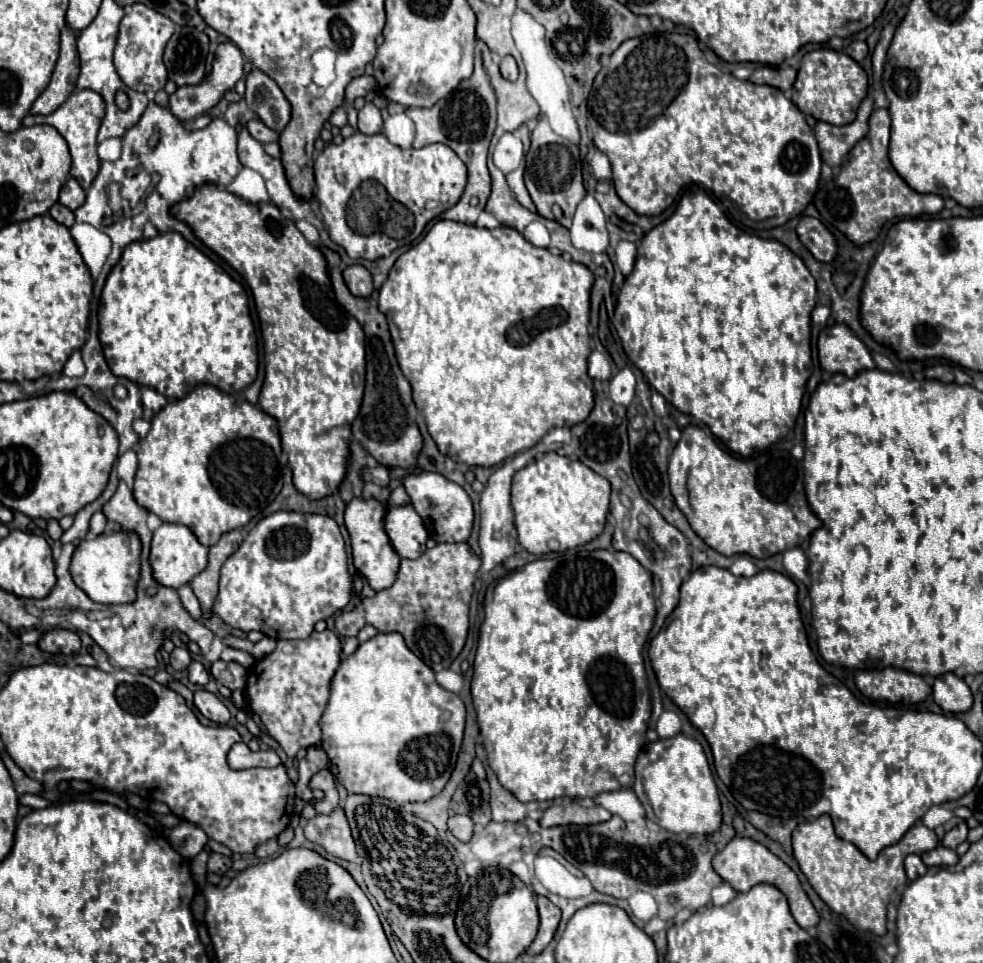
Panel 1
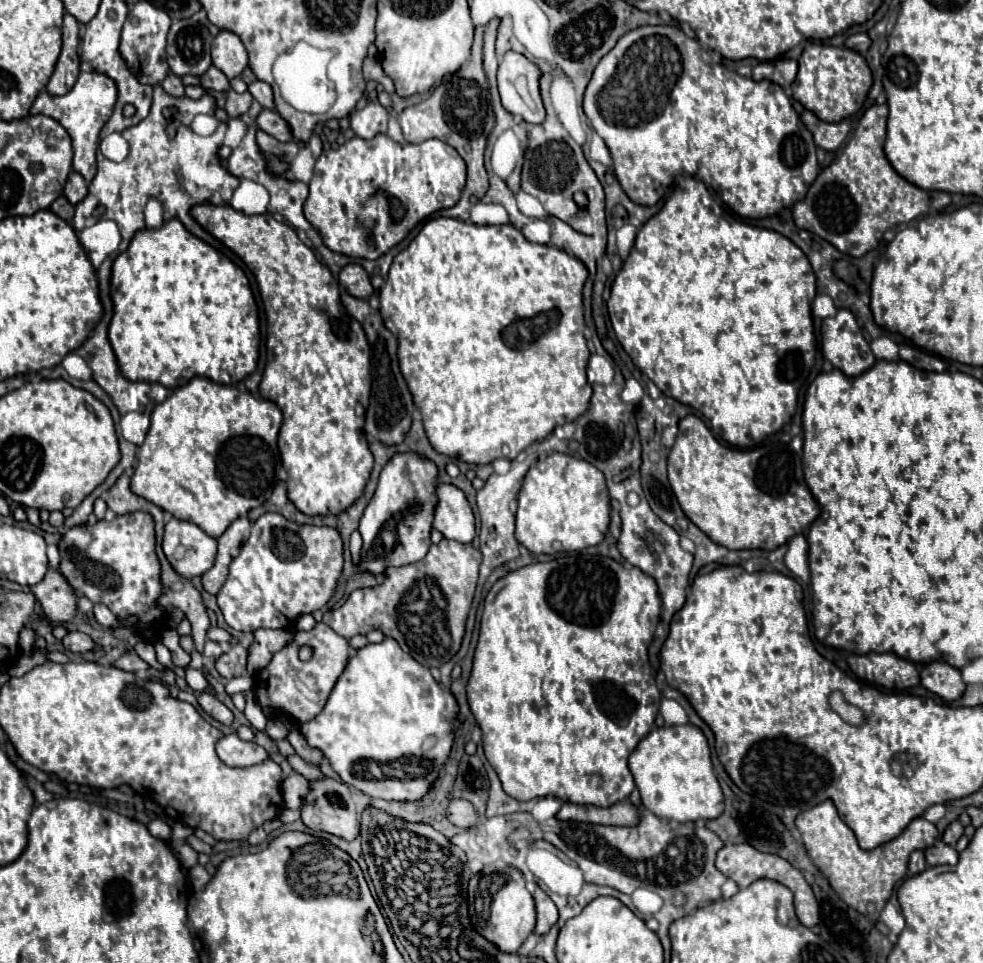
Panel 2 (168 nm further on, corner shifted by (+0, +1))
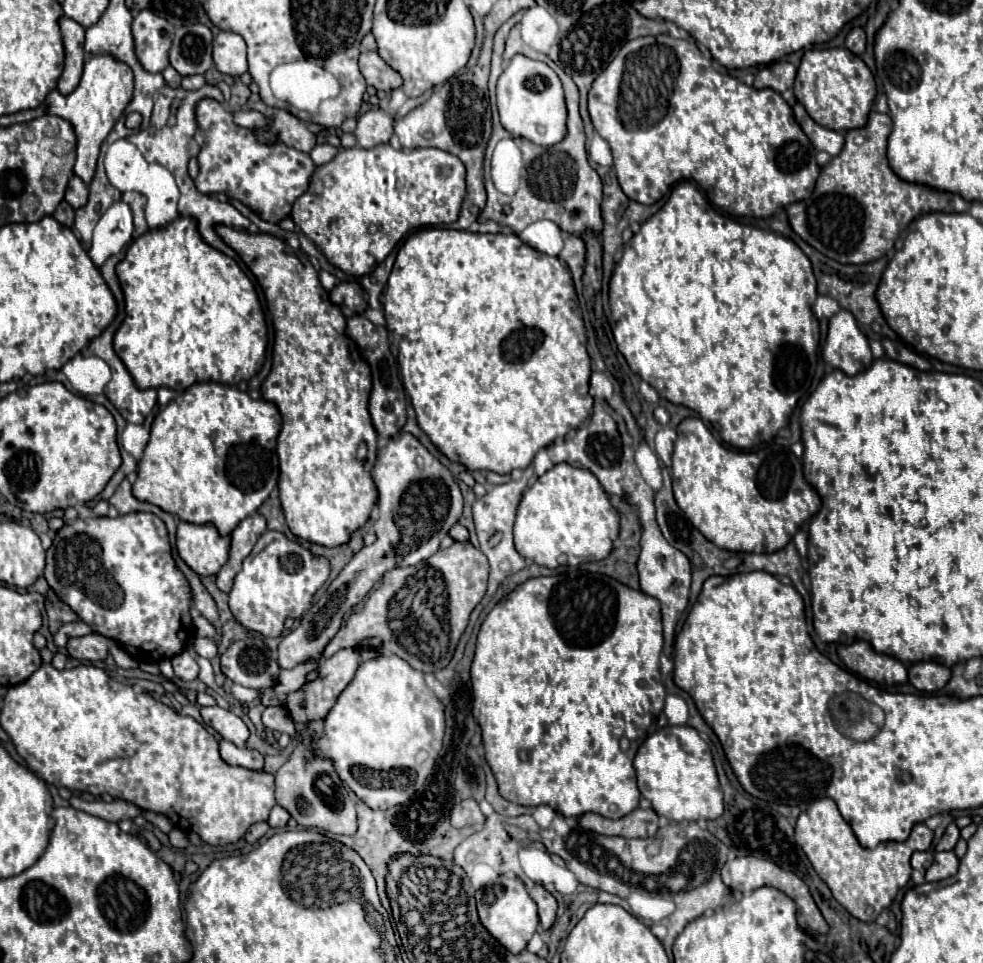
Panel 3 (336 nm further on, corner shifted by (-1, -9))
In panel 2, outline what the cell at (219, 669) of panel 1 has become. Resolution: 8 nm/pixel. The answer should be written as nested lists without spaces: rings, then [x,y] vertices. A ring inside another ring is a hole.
[[[233,643],[231,649],[227,653],[223,653],[217,659],[217,671],[225,677],[225,679],[233,679],[233,677],[241,677],[247,673],[247,657],[249,657],[249,649]]]

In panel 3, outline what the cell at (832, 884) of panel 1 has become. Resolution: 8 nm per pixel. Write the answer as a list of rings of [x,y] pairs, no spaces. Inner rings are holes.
[[[832,799],[814,801],[796,821],[796,843],[810,859],[816,873],[830,887],[834,899],[856,919],[864,923],[876,921],[876,917],[886,909],[896,893],[910,881],[910,857],[914,851],[928,851],[932,845],[932,831],[918,823],[910,837],[902,843],[880,843],[876,849],[860,847],[850,825],[842,819],[836,803]]]

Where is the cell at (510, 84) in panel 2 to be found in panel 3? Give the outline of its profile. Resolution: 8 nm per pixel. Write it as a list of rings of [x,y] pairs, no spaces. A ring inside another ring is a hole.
[[[516,55],[496,85],[500,123],[514,137],[524,137],[532,143],[550,147],[564,139],[566,135],[566,105],[564,91],[558,75],[542,61]]]

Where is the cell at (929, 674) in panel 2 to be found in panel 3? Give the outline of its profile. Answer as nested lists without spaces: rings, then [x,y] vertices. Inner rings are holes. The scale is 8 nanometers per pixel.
[[[926,661],[926,663],[914,663],[914,665],[910,665],[908,677],[910,677],[910,683],[918,691],[934,693],[934,691],[942,689],[948,683],[948,679],[952,677],[952,673],[950,673],[948,667],[944,667],[940,663]]]

